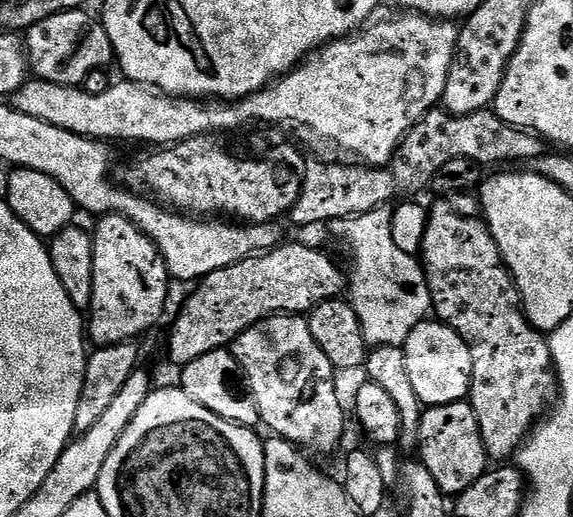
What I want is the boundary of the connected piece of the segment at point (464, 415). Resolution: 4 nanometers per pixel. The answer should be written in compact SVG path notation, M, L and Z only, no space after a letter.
M466 400L423 409L416 450L422 453L419 454L420 461L428 468L428 472L432 472L432 480L436 480L447 496L462 494L476 480L480 480L480 476L488 469L480 424L476 420L476 412Z

